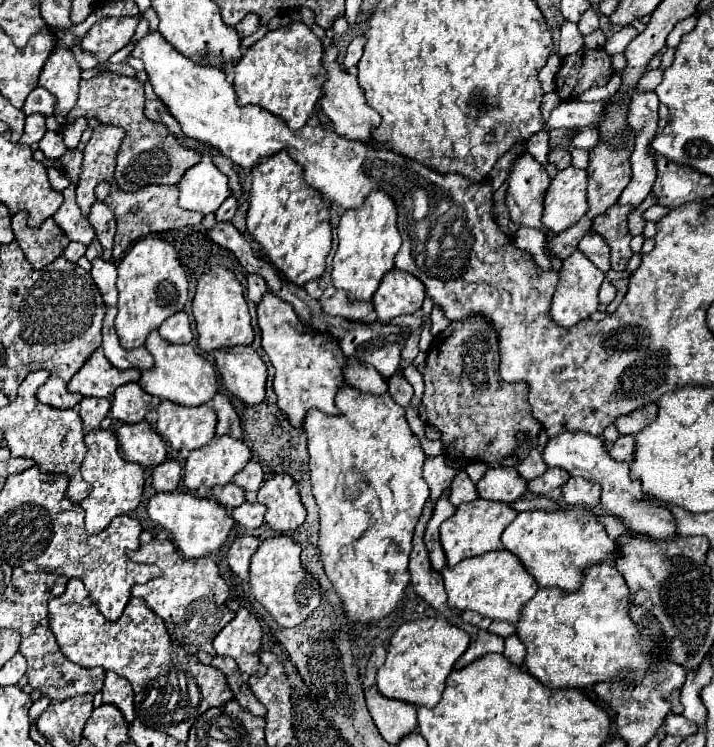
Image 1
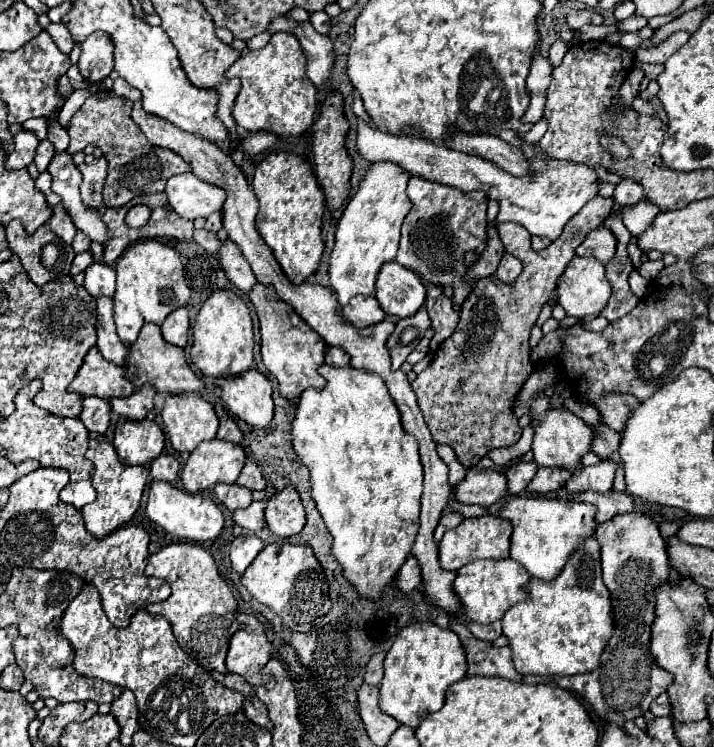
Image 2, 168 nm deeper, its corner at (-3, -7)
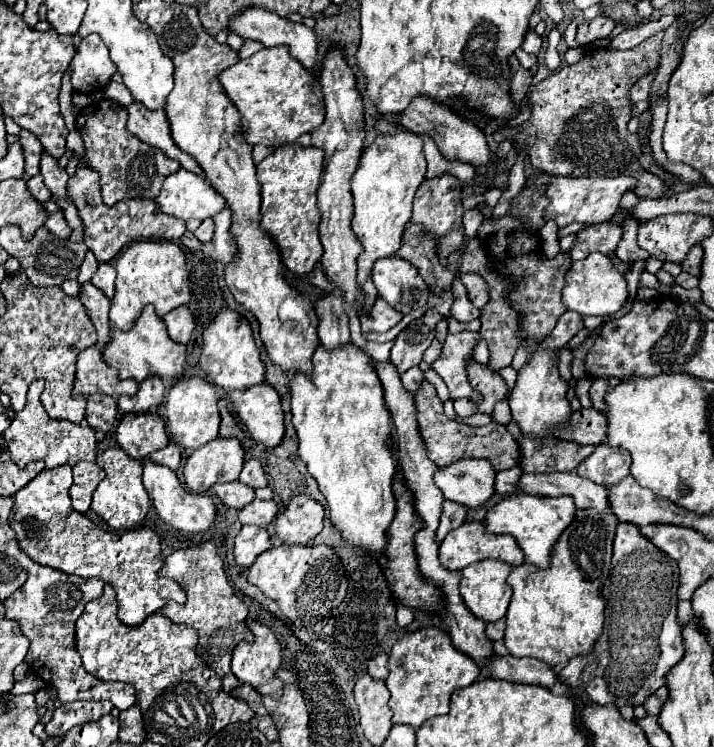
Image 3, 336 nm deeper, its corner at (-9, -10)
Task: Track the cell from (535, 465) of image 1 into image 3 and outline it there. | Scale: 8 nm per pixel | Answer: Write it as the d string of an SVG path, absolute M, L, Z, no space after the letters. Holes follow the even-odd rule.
M516 466L516 468L510 468L510 470L502 470L502 472L496 472L496 480L494 480L494 490L502 496L510 496L516 492L516 482L520 478L522 470Z

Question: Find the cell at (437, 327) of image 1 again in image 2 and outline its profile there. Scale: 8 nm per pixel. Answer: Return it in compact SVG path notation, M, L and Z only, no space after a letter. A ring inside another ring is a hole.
M436 285L428 287L426 311L430 315L432 329L434 329L434 337L432 337L430 345L438 347L444 339L448 339L454 333L454 329L458 325L458 311L454 309L452 301L442 295L442 289Z

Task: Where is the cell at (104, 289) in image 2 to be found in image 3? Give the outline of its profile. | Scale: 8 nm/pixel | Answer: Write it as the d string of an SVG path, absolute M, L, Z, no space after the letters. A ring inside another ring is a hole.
M102 262L90 282L92 282L96 288L100 288L100 290L112 300L112 296L114 296L114 280L116 280L116 270L114 270L114 266Z

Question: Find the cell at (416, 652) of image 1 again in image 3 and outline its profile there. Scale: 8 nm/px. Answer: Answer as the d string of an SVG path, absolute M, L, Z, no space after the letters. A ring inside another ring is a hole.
M436 626L420 628L398 640L392 646L388 670L390 674L386 678L386 688L392 694L392 724L408 724L412 728L420 728L422 722L446 714L450 694L456 688L470 686L480 676L480 668L476 666L476 662L470 656L462 654L458 648L454 648L450 634ZM434 644L438 646L434 648Z

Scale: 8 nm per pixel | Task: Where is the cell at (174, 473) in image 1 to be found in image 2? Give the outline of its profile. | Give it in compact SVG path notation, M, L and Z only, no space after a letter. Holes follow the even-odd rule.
M160 455L150 463L150 479L164 479L166 483L176 483L178 477L178 461L172 455Z

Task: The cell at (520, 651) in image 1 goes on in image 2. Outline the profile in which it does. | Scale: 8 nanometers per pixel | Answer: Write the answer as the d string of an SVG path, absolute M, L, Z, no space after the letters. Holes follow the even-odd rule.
M640 511L618 515L596 527L596 541L600 543L602 553L602 573L604 583L612 595L612 607L616 615L616 633L608 641L606 651L602 653L602 665L584 675L572 677L524 676L523 683L558 683L562 689L576 691L586 697L592 709L608 721L624 727L628 719L636 719L640 713L650 711L652 701L664 693L674 677L660 669L652 655L648 653L650 625L654 621L654 587L668 579L668 553L666 543L660 537L658 525L642 515Z

